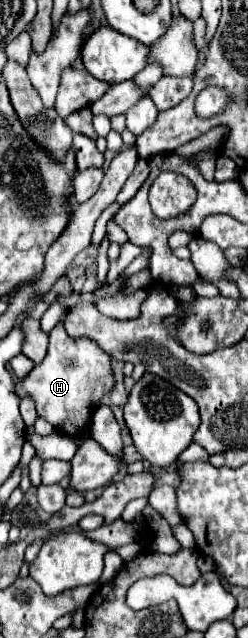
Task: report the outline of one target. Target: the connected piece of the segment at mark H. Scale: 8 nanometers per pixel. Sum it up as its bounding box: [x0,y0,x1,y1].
[17,319,113,433]

